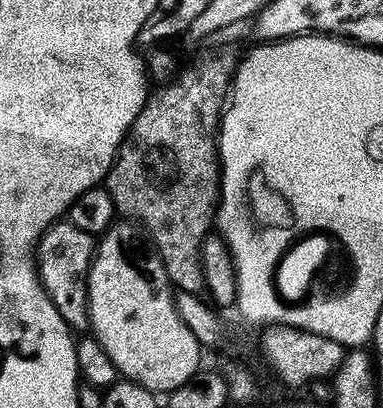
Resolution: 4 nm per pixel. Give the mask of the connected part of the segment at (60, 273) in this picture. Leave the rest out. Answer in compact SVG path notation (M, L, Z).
M63 218L50 225L38 239L36 263L38 276L44 290L52 298L56 310L71 329L85 329L90 322L90 303L86 297L86 276L90 272L90 261L94 259L95 237L84 230L72 226L69 219Z

